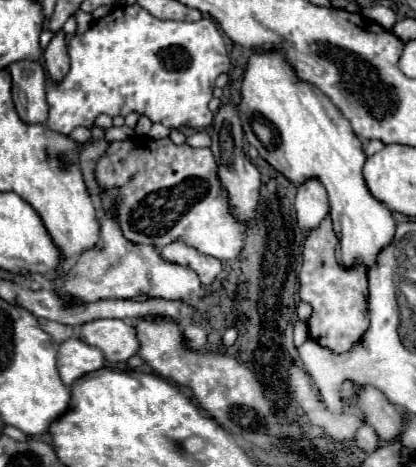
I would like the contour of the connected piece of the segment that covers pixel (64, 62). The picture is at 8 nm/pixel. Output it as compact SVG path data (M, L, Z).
M62 29L54 33L50 45L44 49L44 65L52 81L58 81L58 77L66 75L66 69L70 67L70 59L66 49L66 33Z

